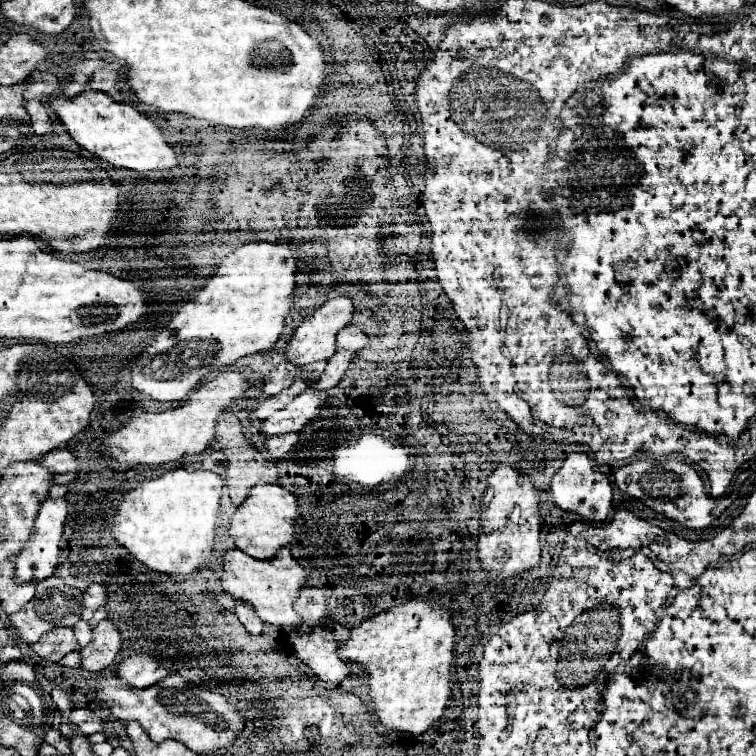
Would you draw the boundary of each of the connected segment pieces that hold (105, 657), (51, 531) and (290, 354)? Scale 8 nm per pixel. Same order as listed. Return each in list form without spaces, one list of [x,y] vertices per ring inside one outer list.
[[[102,620],[92,628],[92,640],[88,646],[78,648],[82,656],[82,668],[90,672],[100,672],[104,668],[110,668],[116,662],[116,656],[120,652],[120,634],[110,620]]]
[[[46,498],[40,504],[38,516],[34,518],[34,532],[30,540],[24,544],[24,548],[18,552],[14,558],[14,582],[16,584],[26,584],[32,580],[44,580],[50,578],[50,574],[58,566],[60,558],[60,540],[64,534],[64,524],[66,524],[66,514],[68,514],[68,502],[64,498]]]
[[[338,296],[338,298],[330,298],[326,300],[320,308],[316,308],[314,312],[310,312],[300,324],[298,328],[292,332],[284,354],[286,360],[292,362],[294,366],[306,366],[310,362],[318,362],[318,360],[328,360],[330,354],[334,354],[336,350],[336,334],[338,330],[342,330],[342,326],[348,326],[352,320],[352,300],[346,296]]]

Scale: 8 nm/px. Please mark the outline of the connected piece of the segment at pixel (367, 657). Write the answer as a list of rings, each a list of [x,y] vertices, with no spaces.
[[[412,598],[400,606],[384,610],[372,618],[366,618],[360,626],[354,626],[350,630],[350,638],[340,646],[338,656],[344,662],[360,664],[362,670],[368,674],[366,688],[370,694],[370,702],[374,706],[374,714],[378,716],[378,722],[388,730],[416,736],[426,732],[432,726],[432,722],[436,722],[446,710],[446,702],[452,694],[450,690],[450,662],[454,658],[452,646],[454,646],[452,612],[442,606],[436,606],[436,602]]]

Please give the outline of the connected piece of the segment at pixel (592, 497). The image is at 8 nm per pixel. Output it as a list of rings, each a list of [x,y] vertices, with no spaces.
[[[580,452],[568,454],[562,468],[552,478],[550,494],[552,494],[552,502],[560,510],[580,514],[582,518],[586,518],[590,522],[606,520],[606,516],[612,508],[612,486],[610,486],[608,476],[602,476],[600,472],[596,472],[594,462],[588,458],[588,454],[580,454]]]

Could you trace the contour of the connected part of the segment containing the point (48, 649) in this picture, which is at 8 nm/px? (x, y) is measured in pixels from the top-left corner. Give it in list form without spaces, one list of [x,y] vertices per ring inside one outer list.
[[[54,628],[46,632],[36,644],[32,644],[32,650],[48,662],[58,662],[68,652],[74,652],[76,646],[78,642],[74,638],[72,628]]]

